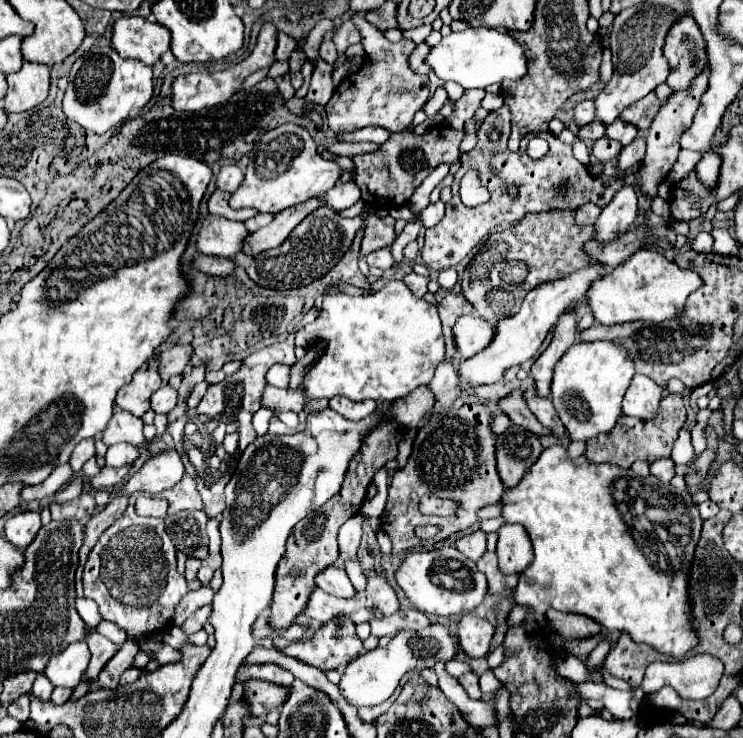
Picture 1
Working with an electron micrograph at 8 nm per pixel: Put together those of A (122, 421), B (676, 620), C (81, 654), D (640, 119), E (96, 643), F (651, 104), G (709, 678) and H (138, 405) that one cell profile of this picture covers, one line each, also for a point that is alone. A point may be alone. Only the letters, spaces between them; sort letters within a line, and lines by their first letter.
A
B
C
D F
E
G
H

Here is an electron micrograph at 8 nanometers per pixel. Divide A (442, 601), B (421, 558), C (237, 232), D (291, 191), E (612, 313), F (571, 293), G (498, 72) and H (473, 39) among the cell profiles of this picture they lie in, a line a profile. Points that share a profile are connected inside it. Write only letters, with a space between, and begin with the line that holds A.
A B
C
D
E
F
G H

